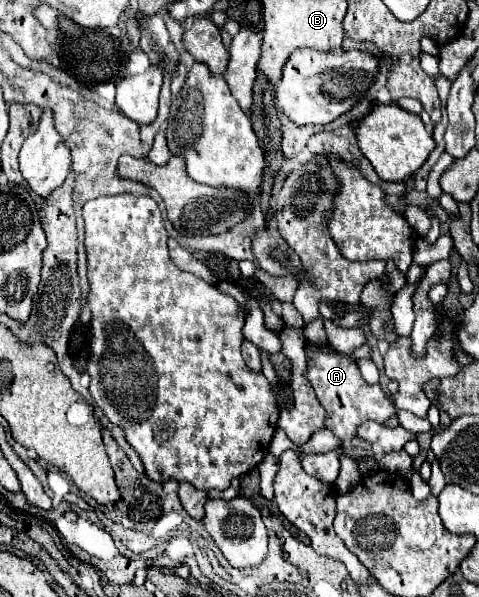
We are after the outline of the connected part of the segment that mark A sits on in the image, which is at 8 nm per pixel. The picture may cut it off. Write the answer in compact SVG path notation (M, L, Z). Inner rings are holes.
M309 346L305 348L305 352L309 358L305 378L309 380L311 388L315 390L317 400L321 402L321 406L327 412L325 428L331 430L341 442L349 442L349 440L357 438L357 428L363 422L373 420L377 424L385 424L389 420L389 416L395 414L395 406L391 404L387 394L381 390L381 386L369 386L361 378L357 364L349 356L343 356L339 352L319 354L319 352L313 352Z

